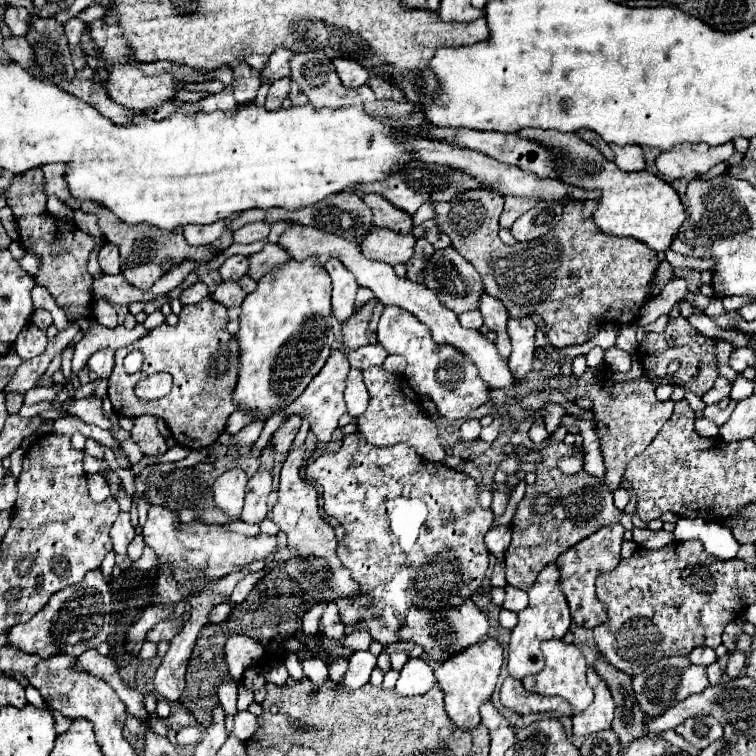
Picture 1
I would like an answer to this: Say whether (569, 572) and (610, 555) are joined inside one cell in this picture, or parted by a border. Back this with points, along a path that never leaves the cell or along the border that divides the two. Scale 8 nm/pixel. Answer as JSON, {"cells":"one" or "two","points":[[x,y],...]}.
{"cells":"one","points":[[588,562]]}

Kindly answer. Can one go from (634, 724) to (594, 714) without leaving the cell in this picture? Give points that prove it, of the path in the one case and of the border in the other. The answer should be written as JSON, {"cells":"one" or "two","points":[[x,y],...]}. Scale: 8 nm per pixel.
{"cells":"two","points":[[593,668],[594,672],[608,685],[615,702],[615,714],[611,728]]}

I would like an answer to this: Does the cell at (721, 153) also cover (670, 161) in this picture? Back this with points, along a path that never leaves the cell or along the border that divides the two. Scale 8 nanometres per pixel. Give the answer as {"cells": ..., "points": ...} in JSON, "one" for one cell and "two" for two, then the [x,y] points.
{"cells":"one","points":[[695,161]]}

